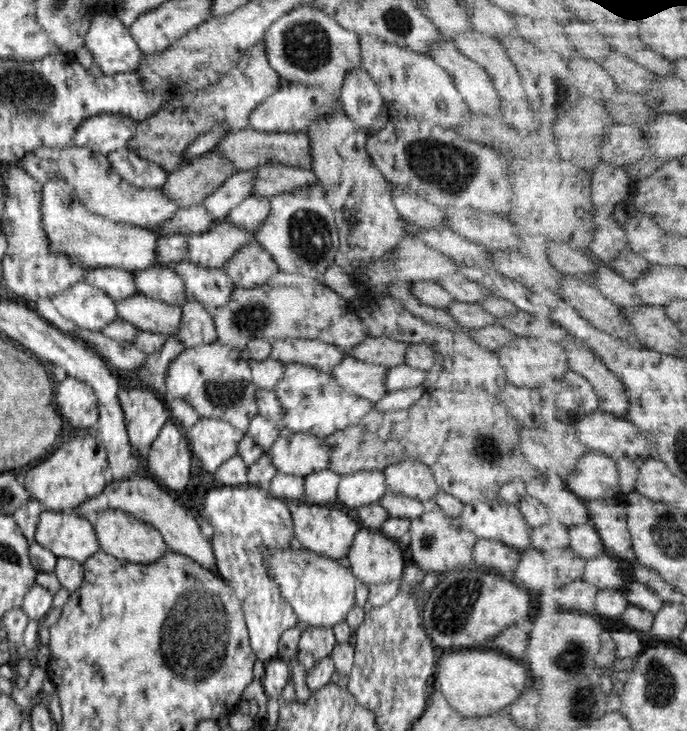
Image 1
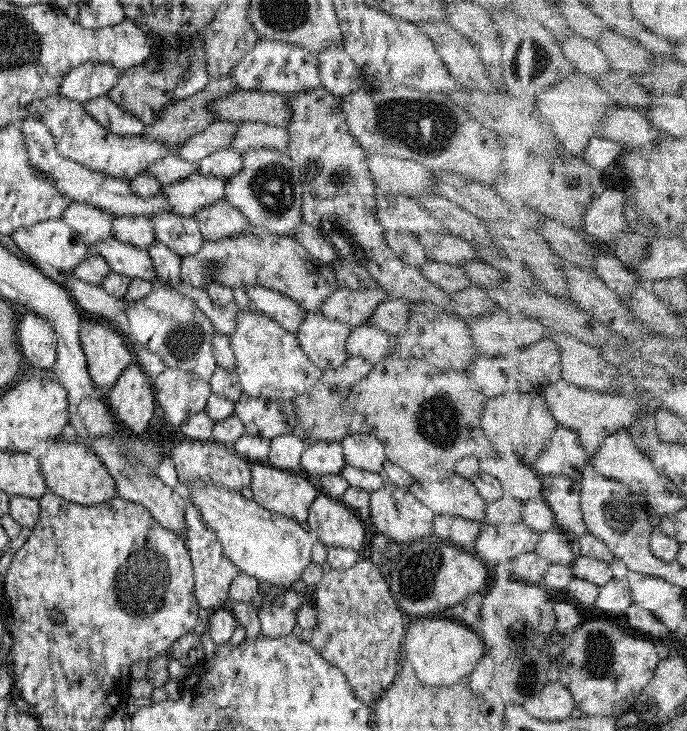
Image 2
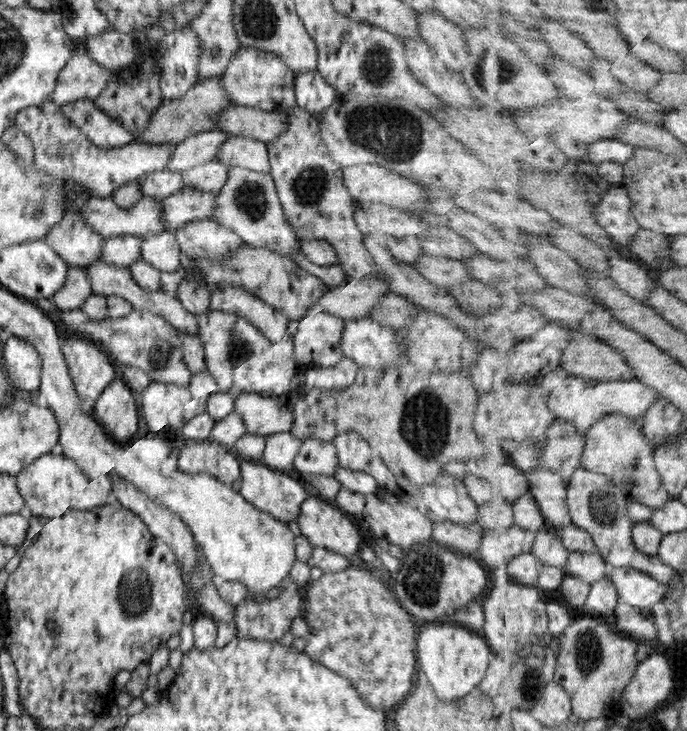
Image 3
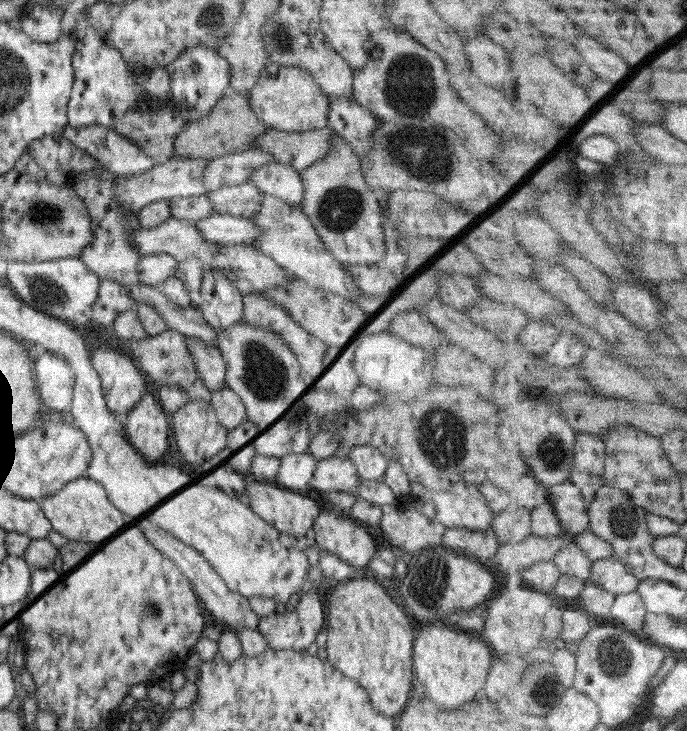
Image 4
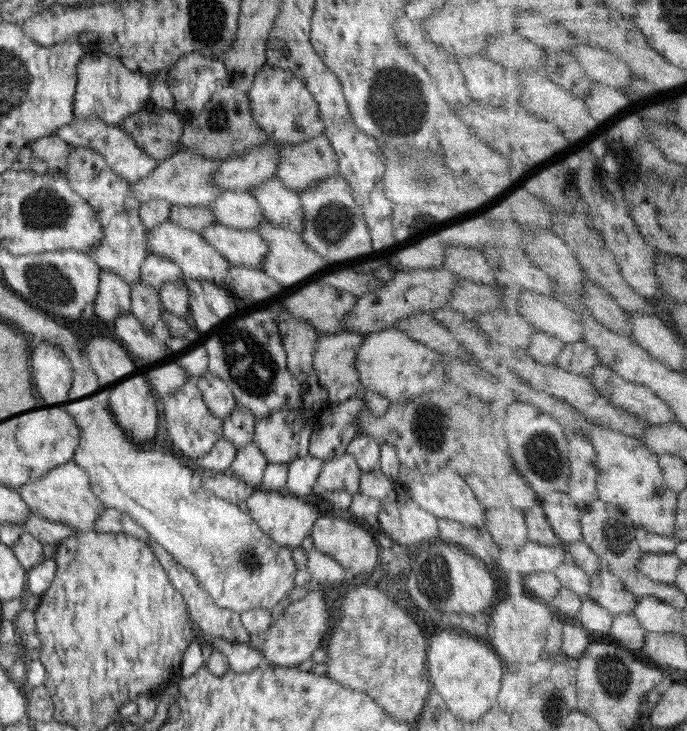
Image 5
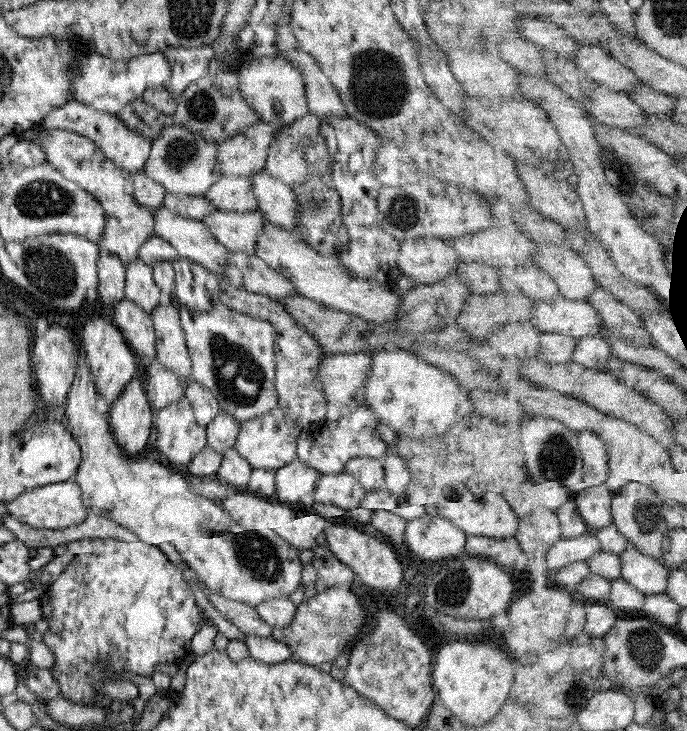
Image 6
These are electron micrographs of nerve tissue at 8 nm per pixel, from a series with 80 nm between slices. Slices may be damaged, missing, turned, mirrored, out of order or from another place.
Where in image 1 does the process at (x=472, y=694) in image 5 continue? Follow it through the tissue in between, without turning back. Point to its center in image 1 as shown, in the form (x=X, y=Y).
(x=478, y=684)

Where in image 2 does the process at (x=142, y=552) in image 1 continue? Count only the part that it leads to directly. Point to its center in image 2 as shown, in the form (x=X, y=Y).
(x=70, y=470)

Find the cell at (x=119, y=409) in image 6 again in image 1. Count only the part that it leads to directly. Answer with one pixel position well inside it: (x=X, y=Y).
(x=169, y=458)

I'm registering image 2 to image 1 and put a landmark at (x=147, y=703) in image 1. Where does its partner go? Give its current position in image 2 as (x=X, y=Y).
(x=94, y=647)

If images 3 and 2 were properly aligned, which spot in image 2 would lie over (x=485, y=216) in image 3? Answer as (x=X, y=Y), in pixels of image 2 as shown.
(x=495, y=224)

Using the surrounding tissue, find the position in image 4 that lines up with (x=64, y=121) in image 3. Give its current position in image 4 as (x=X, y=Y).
(x=78, y=149)

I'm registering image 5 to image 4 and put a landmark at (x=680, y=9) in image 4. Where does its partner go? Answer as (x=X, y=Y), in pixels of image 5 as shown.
(x=664, y=0)

